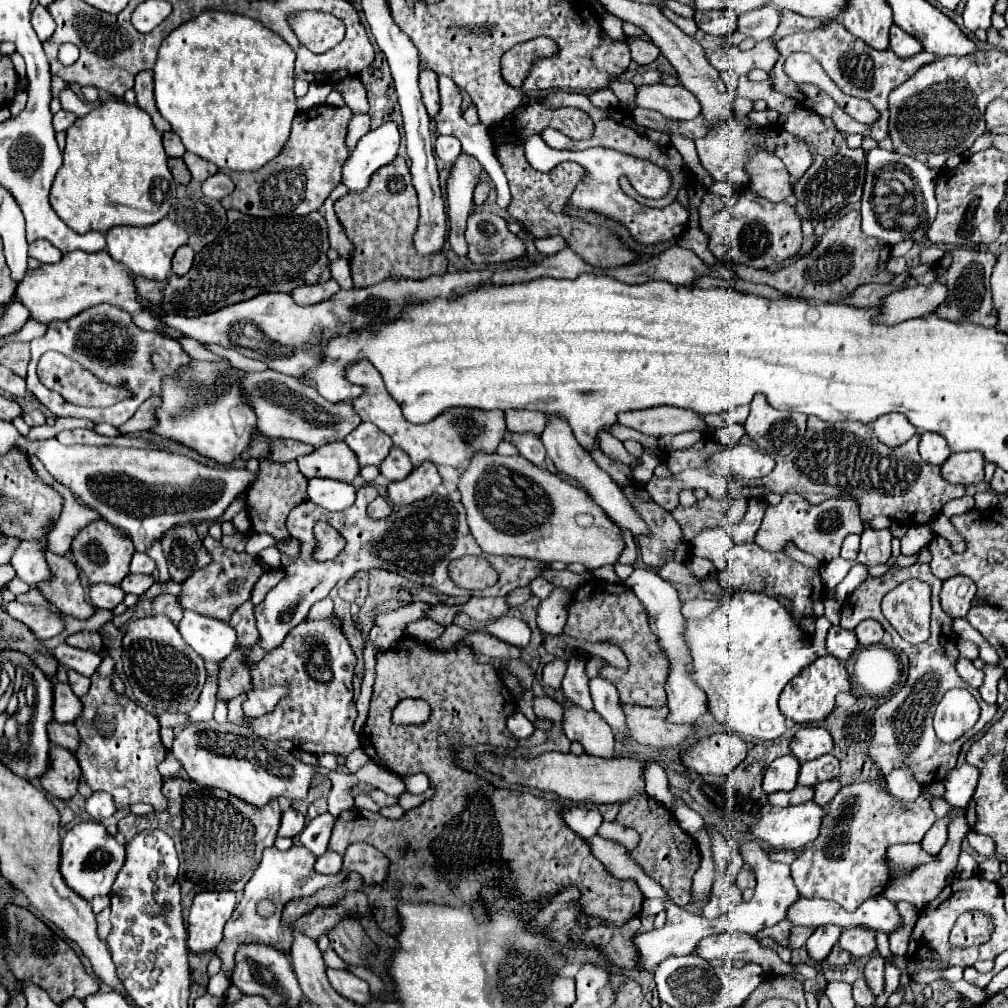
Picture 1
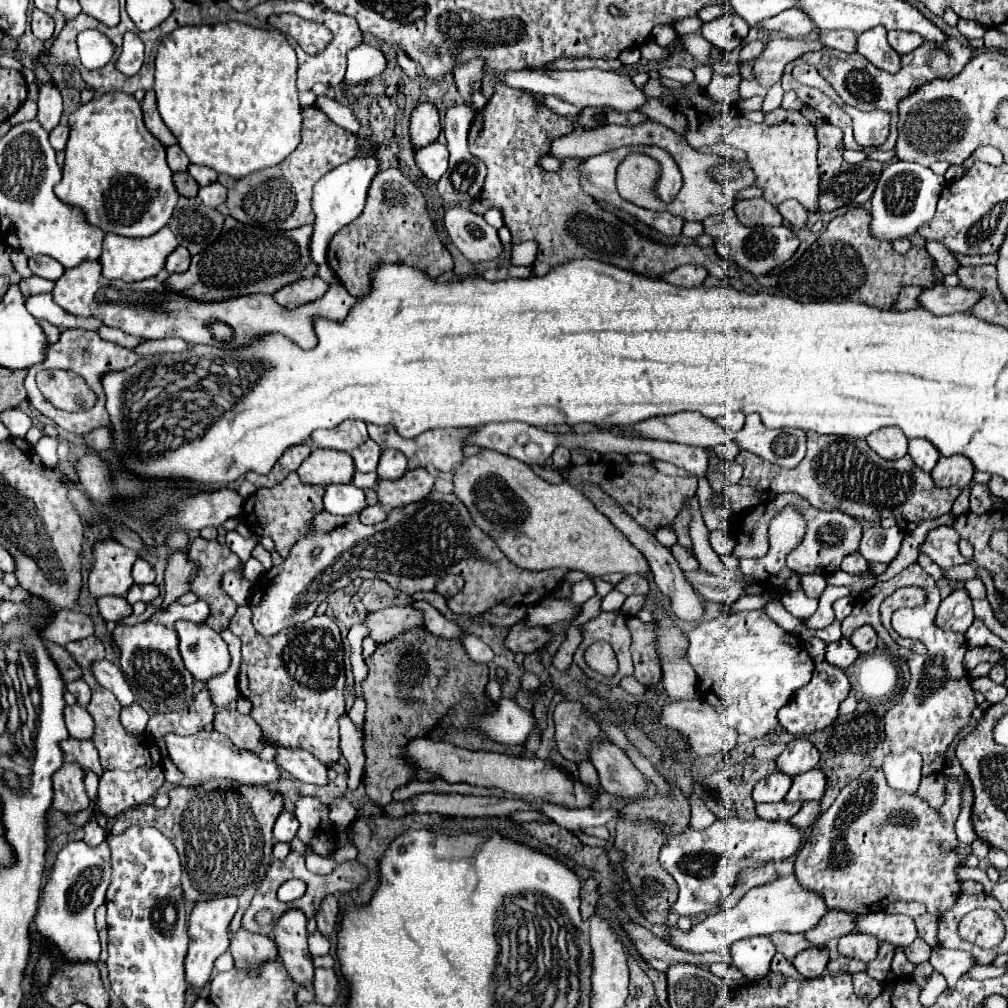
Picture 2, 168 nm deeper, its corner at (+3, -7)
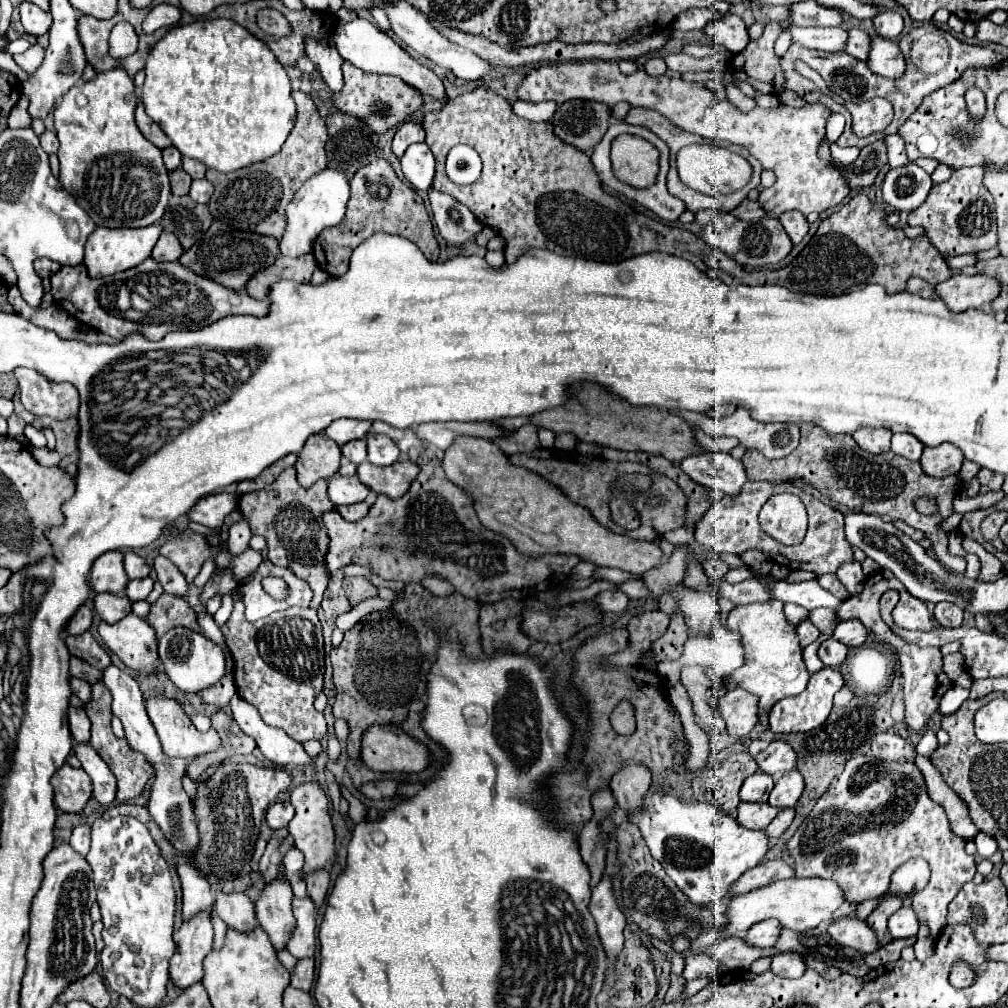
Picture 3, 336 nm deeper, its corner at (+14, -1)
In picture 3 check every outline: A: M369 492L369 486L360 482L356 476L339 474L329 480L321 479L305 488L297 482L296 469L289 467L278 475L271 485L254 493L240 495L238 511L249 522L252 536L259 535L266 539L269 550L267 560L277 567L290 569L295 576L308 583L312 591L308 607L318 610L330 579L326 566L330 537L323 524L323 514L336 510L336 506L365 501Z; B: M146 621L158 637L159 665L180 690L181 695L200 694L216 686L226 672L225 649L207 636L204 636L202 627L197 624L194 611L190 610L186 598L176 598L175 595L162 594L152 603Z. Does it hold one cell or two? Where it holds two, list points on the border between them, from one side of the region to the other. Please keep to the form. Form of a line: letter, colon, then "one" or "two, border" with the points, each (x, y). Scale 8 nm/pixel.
A: two, border (328, 480), (327, 496), (336, 505)
B: two, border (203, 635), (184, 626), (173, 626), (158, 638)

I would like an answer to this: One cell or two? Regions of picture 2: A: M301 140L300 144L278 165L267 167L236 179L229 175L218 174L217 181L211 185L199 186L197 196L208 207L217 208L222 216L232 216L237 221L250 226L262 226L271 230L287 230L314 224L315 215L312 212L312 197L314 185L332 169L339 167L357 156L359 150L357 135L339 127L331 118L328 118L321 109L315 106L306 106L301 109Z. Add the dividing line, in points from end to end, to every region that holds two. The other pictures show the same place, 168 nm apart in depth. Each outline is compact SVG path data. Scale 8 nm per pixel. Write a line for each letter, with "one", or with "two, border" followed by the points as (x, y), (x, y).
A: two, border (217, 179), (226, 190), (226, 199), (216, 207)

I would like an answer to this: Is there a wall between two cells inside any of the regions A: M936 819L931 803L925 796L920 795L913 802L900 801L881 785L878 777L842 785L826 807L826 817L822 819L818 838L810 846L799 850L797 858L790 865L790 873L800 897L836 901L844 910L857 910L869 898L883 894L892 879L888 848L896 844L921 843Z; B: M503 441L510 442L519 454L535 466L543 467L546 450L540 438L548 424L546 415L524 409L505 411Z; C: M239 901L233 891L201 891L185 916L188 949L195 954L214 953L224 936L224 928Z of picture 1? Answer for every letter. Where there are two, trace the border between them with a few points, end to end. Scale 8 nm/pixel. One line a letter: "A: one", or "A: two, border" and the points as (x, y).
A: one
B: two, border (506, 429), (518, 432), (533, 431), (539, 435)
C: one

